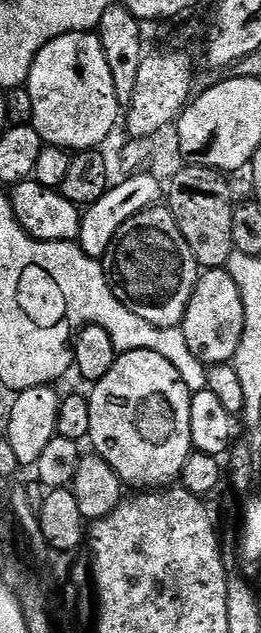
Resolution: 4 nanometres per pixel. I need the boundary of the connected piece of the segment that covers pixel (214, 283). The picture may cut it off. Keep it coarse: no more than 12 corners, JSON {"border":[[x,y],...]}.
{"border":[[226,268],[200,275],[181,327],[204,366],[232,363],[245,306]]}

